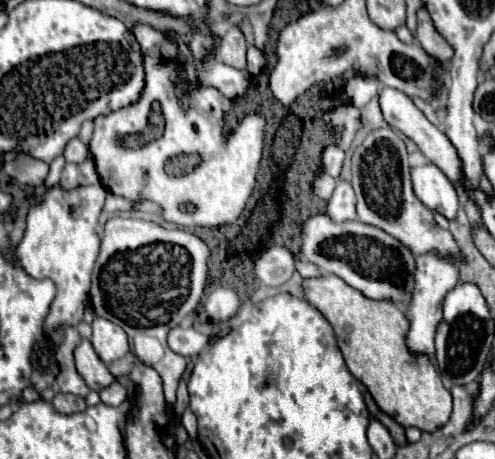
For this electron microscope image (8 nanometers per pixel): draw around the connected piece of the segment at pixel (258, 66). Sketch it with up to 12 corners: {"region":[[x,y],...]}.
{"region":[[256,46],[248,48],[248,72],[260,74],[266,58]]}

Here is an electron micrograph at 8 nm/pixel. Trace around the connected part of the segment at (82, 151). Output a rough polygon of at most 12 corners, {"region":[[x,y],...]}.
{"region":[[80,138],[66,144],[66,162],[86,160],[86,146]]}

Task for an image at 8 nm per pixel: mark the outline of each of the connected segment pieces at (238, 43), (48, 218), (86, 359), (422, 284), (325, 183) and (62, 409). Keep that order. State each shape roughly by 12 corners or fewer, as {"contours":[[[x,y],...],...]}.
{"contours":[[[238,26],[222,36],[216,58],[246,68],[246,38]],[[100,184],[30,206],[16,262],[58,288],[46,332],[76,326],[100,250]],[[82,338],[74,352],[76,368],[88,388],[116,382],[96,356],[90,340]],[[438,254],[416,258],[406,346],[434,362],[434,334],[458,270]],[[328,174],[314,180],[314,194],[330,198],[336,180]],[[56,394],[52,404],[60,414],[86,408],[84,398]]]}

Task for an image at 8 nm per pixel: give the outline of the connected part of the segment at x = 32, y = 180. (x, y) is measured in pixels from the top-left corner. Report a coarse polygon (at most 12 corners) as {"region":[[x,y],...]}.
{"region":[[28,154],[4,162],[4,174],[24,186],[42,186],[48,164]]}

